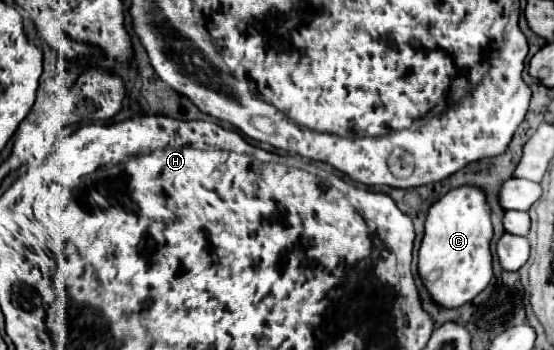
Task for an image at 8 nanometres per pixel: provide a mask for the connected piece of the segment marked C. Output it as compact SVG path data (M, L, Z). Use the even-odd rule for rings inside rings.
M465 184L449 190L443 198L439 198L427 214L425 220L425 236L419 248L419 274L433 296L433 300L445 308L457 308L469 300L473 300L479 292L483 292L493 278L493 256L491 256L491 206L487 202L485 190L481 186Z

